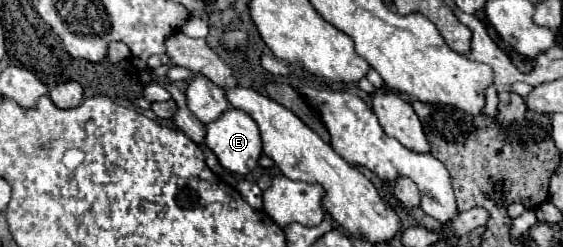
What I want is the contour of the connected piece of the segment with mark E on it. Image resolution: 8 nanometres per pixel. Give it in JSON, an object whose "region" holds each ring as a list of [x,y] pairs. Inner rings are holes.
{"region":[[[229,107],[223,111],[215,121],[205,123],[205,143],[207,147],[217,155],[219,163],[239,175],[249,175],[261,157],[261,137],[259,137],[259,127],[257,123],[241,109]]]}

